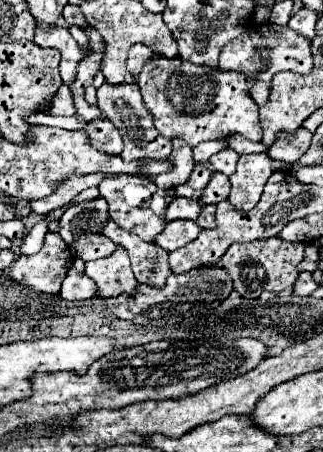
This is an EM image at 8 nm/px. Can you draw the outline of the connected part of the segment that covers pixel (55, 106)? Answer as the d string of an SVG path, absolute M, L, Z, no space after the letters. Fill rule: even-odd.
M60 85L60 89L58 89L56 95L50 99L48 107L43 112L50 115L65 117L76 114L76 108L74 101L72 101L72 95L70 95L68 85Z

